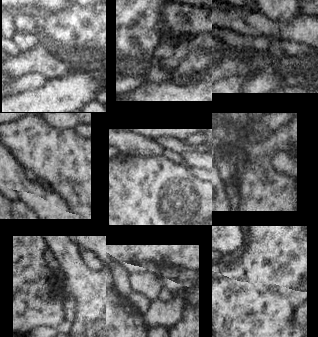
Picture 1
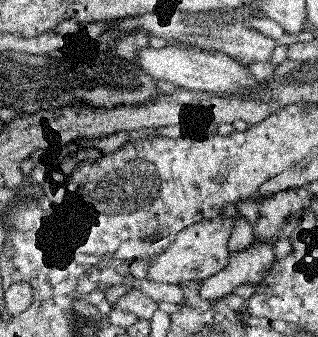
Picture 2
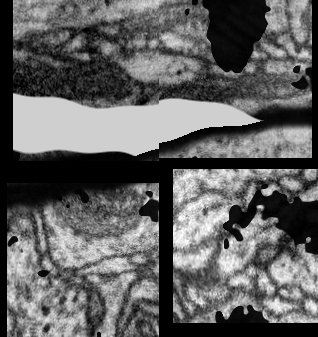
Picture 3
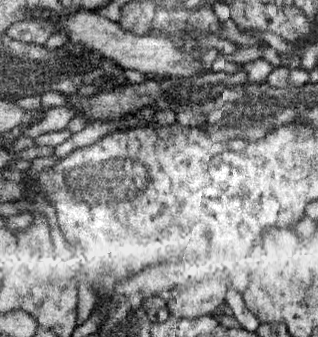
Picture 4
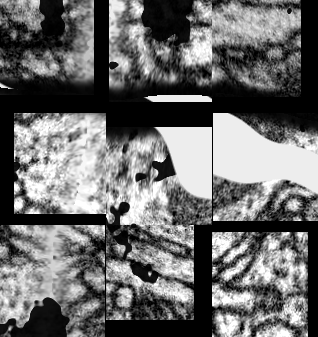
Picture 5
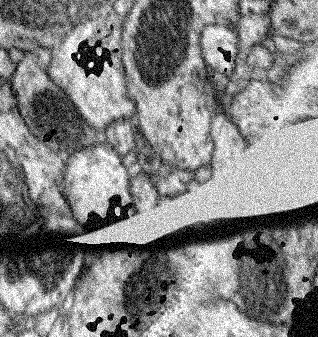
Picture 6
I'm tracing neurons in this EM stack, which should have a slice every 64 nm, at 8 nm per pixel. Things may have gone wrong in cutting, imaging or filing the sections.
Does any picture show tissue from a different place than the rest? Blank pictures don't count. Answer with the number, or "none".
6

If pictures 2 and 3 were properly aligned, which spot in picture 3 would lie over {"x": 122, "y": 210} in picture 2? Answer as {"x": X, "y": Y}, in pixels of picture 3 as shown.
{"x": 106, "y": 234}

